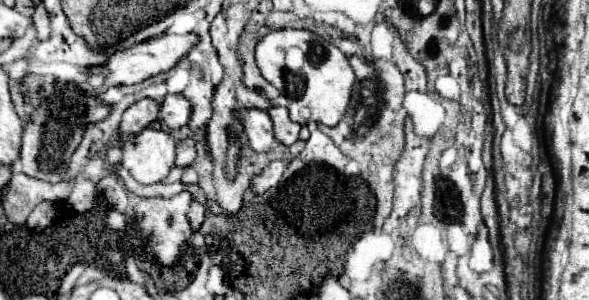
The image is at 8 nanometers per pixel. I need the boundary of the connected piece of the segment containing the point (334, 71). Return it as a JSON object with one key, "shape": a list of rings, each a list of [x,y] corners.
{"shape":[[[277,29],[269,31],[257,41],[255,63],[261,75],[283,97],[289,99],[289,115],[295,123],[307,125],[309,121],[335,127],[347,111],[355,73],[347,57],[323,37],[307,29]]]}

